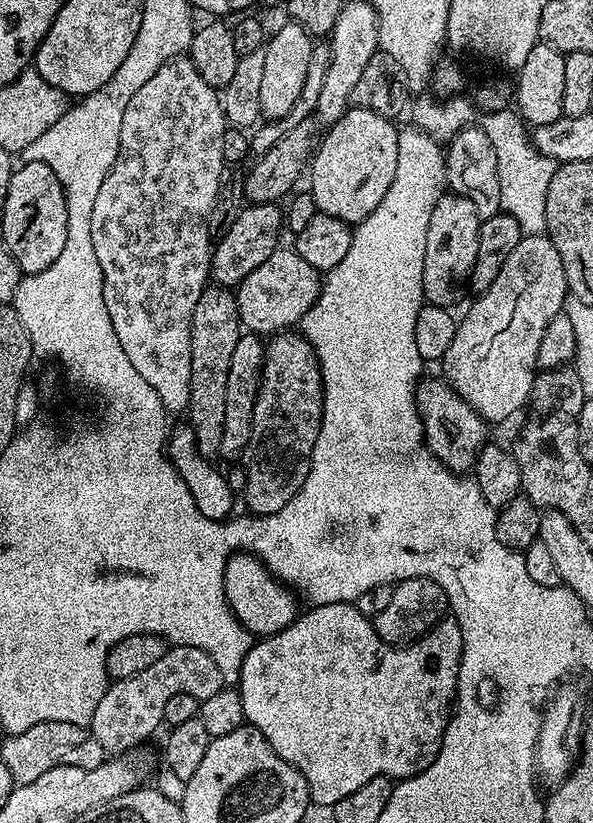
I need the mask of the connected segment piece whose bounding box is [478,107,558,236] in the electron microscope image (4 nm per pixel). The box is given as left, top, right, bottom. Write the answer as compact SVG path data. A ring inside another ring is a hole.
M511 107L502 109L501 112L489 112L481 115L478 127L490 138L494 146L494 154L498 158L498 186L500 187L500 207L510 213L514 222L518 222L524 236L539 236L546 229L546 190L550 190L550 178L554 178L558 167L557 161L542 154L532 144L529 129L520 118L519 111Z

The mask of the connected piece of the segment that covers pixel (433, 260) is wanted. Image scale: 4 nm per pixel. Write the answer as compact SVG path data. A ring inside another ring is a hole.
M446 194L438 206L434 206L434 214L430 214L430 230L426 230L424 255L424 294L427 303L451 305L451 300L460 292L460 283L471 277L474 258L478 254L481 219L470 198Z

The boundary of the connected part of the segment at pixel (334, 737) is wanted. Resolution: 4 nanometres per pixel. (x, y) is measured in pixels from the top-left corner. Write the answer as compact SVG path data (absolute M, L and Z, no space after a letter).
M241 551L233 554L224 567L224 596L228 600L228 608L247 632L252 633L253 637L256 638L268 636L265 640L257 639L242 662L238 691L242 698L244 719L252 727L259 730L266 738L266 742L270 742L270 746L276 751L278 758L290 762L290 766L294 766L300 771L302 778L306 778L308 794L313 805L331 806L336 804L342 796L354 794L354 790L358 790L358 786L366 786L366 782L370 782L370 778L375 776L407 778L417 776L418 773L425 772L431 766L442 746L448 717L456 698L456 683L458 682L458 670L462 658L462 630L454 618L440 620L419 640L413 640L412 643L403 646L393 646L382 642L382 638L378 638L376 633L375 623L369 617L363 616L356 609L355 603L317 604L309 607L307 609L309 612L302 613L296 620L297 593L293 592L281 580L277 580L272 575L271 570L258 557L249 556L247 552Z

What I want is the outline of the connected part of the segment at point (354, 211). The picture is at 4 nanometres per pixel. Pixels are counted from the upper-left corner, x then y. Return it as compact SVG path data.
M352 106L327 132L328 137L319 141L310 161L310 191L319 211L355 226L382 202L390 182L394 182L394 170L398 170L398 128L374 110Z

